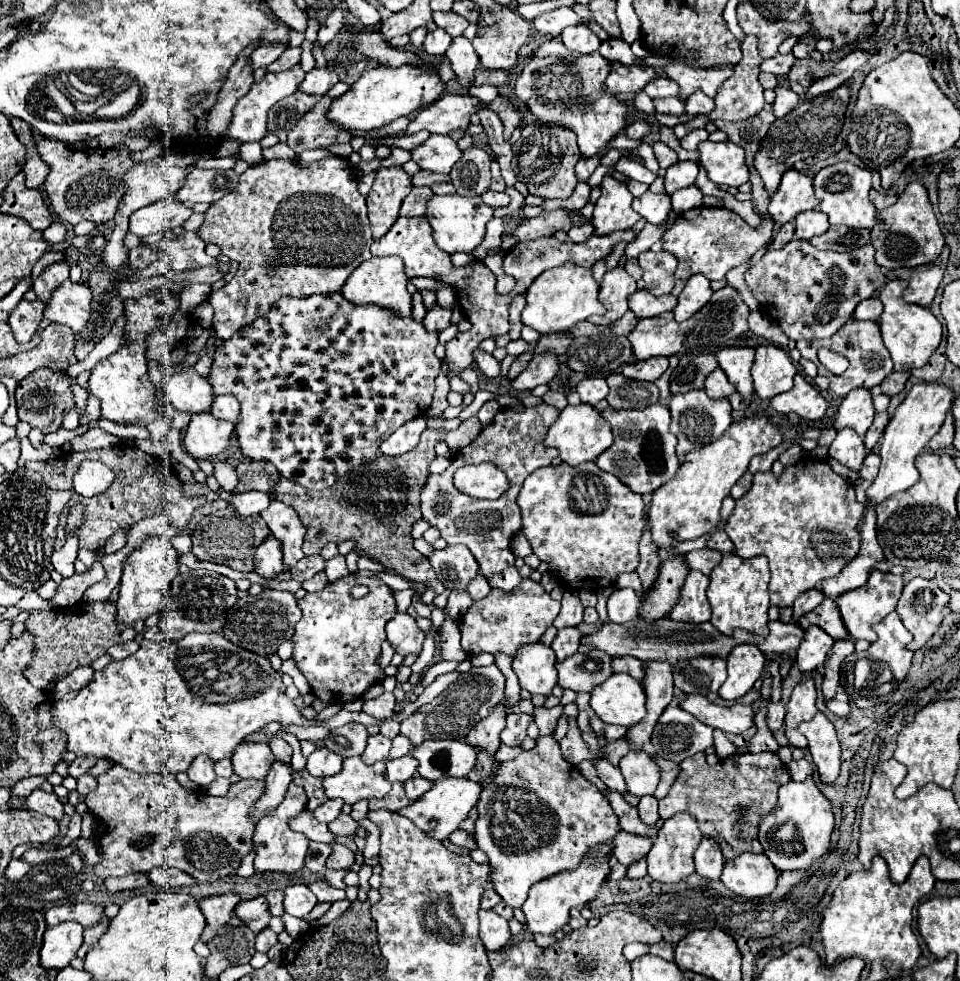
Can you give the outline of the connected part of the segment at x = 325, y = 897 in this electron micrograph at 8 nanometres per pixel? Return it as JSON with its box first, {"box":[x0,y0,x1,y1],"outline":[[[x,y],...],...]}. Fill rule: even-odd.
{"box":[309,883,345,903],"outline":[[[311,883],[309,889],[317,895],[319,903],[335,903],[339,899],[345,899],[345,891],[337,891],[335,887],[331,887],[329,883]]]}

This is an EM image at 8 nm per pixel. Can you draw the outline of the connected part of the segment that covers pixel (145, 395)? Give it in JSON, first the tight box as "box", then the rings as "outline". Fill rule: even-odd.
{"box":[89,291,179,425],"outline":[[[155,291],[147,293],[139,299],[127,299],[125,303],[125,345],[111,353],[109,357],[101,359],[93,369],[89,377],[89,393],[99,397],[101,401],[101,413],[105,419],[117,421],[117,423],[137,423],[145,425],[159,417],[157,411],[157,387],[149,381],[147,375],[147,343],[145,339],[159,327],[165,327],[175,311],[179,309],[179,299],[169,291]]]}

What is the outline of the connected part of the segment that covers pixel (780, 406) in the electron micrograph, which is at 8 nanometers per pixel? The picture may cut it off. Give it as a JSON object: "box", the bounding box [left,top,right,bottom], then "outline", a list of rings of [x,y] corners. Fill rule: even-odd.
{"box":[771,375,827,421],"outline":[[[795,375],[795,385],[771,399],[777,413],[797,413],[805,421],[821,421],[827,411],[825,397],[803,375]]]}

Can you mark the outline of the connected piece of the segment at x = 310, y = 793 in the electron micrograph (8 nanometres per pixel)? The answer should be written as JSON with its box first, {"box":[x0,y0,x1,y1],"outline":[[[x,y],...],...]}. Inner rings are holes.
{"box":[293,769,327,811],"outline":[[[303,769],[303,771],[299,771],[299,773],[293,775],[293,781],[305,789],[305,795],[309,799],[309,803],[307,803],[309,811],[315,811],[315,807],[319,807],[319,803],[327,801],[325,789],[321,785],[323,778],[313,777],[313,775],[307,773],[307,769]]]}

